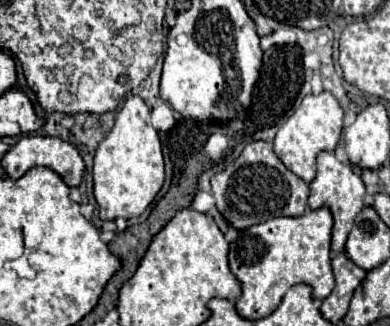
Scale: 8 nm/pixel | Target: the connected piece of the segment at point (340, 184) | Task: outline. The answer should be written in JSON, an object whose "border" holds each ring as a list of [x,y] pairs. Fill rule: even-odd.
{"border":[[[321,152],[317,156],[317,178],[309,184],[311,194],[309,194],[309,208],[329,208],[333,214],[333,232],[331,232],[331,250],[333,252],[345,252],[345,242],[349,236],[349,230],[353,228],[355,216],[361,212],[365,206],[365,184],[363,180],[351,170],[349,164],[343,164],[335,158],[333,152]]]}

